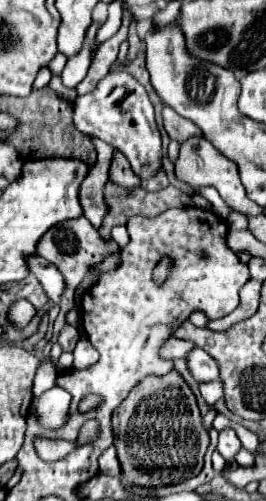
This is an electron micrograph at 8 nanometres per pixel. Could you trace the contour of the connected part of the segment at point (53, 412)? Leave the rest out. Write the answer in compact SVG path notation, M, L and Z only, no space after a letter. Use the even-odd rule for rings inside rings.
M53 387L33 399L33 411L43 429L59 429L69 417L69 393Z

